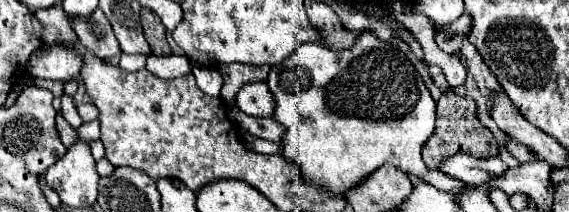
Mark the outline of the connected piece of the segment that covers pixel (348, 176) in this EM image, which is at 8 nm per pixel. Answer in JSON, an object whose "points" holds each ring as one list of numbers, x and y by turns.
{"points":[[370,32,362,34,352,48,342,52,328,50,318,42,306,42,300,44,282,64,270,70,266,84,276,100,274,120,286,128,284,156,292,162,298,162,302,166,304,178,312,184,328,188,334,194,346,194,382,164,394,164,406,174,420,176,442,190,460,190,464,184,424,166,420,150,434,132,436,102,432,100,418,70,410,64,406,54,398,50,396,44,384,42]]}

